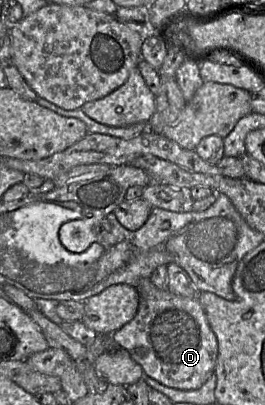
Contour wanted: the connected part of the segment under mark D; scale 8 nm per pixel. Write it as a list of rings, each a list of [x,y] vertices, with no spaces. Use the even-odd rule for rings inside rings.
[[[150,278],[139,280],[134,286],[139,294],[137,313],[131,321],[112,333],[113,343],[130,353],[143,368],[145,376],[175,389],[201,388],[214,372],[218,342],[199,300],[159,289]],[[137,347],[144,349],[143,356],[134,353]]]

